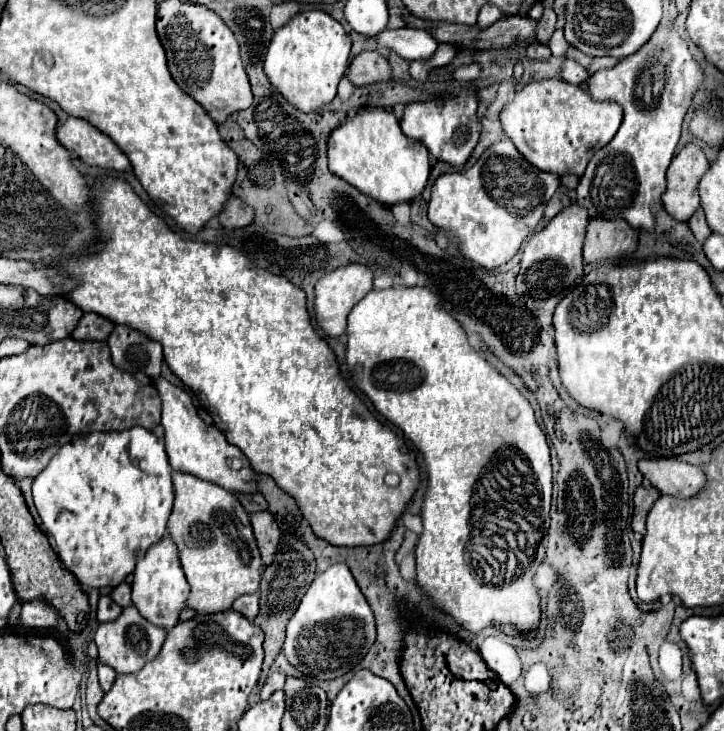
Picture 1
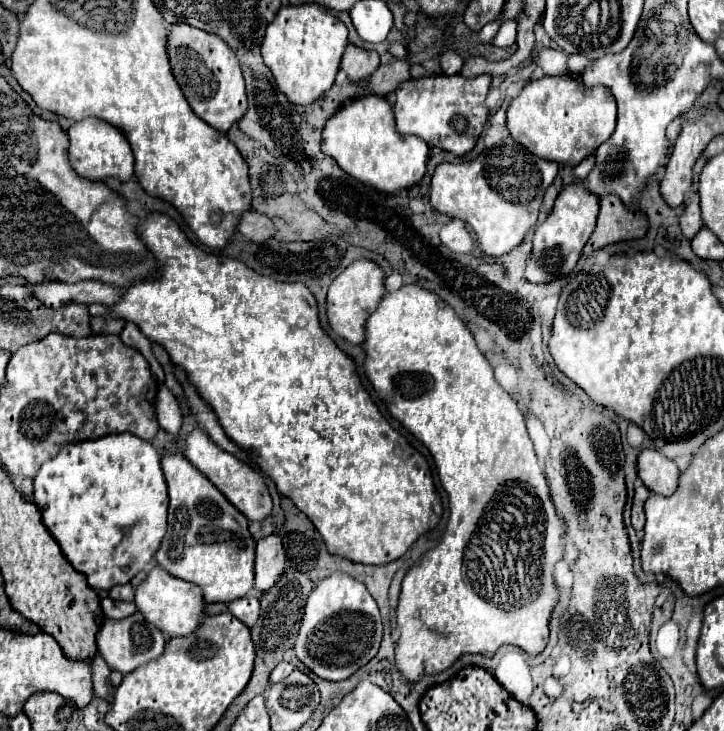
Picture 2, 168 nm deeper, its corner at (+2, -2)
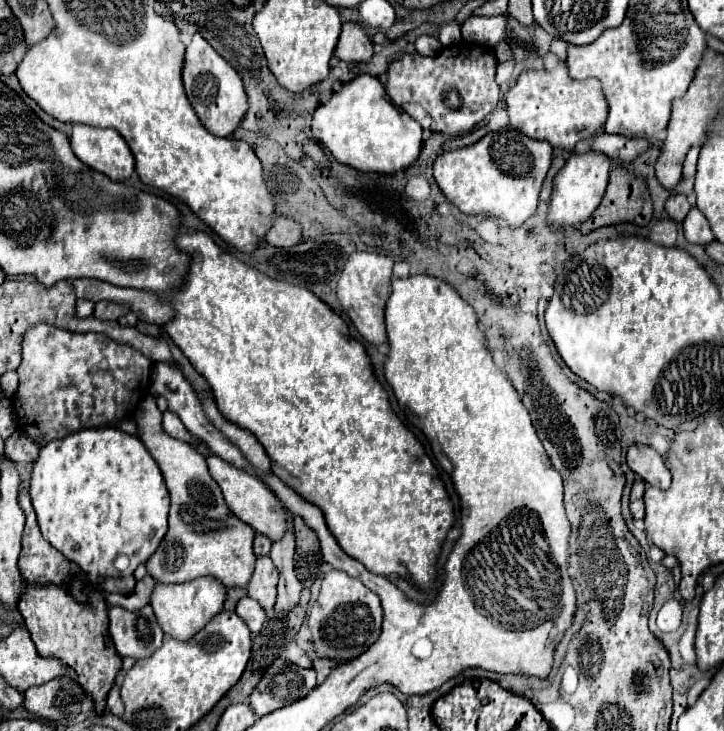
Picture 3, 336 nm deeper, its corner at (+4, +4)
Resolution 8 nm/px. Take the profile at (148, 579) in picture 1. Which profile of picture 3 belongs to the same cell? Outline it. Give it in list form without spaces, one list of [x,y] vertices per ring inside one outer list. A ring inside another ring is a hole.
[[[198,577],[194,581],[188,583],[180,583],[180,585],[162,585],[156,583],[154,595],[150,599],[150,605],[154,607],[158,625],[162,627],[162,631],[178,641],[188,641],[192,639],[202,627],[206,627],[206,623],[218,615],[224,607],[224,599],[226,599],[226,587],[212,577]]]

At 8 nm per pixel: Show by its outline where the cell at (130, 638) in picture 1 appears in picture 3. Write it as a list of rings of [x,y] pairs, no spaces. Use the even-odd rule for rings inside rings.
[[[112,605],[108,609],[108,619],[110,635],[122,657],[146,659],[162,645],[164,633],[156,623],[156,615],[150,605],[142,611],[126,611]]]

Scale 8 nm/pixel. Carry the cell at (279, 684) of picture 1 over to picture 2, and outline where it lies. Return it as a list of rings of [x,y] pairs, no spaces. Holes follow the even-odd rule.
[[[280,663],[280,665],[276,665],[274,667],[274,671],[270,673],[270,685],[274,685],[274,683],[280,683],[284,677],[288,677],[290,673],[294,671],[294,665],[292,663]]]

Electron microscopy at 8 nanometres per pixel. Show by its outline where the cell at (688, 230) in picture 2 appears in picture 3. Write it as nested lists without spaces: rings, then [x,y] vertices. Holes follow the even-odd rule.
[[[676,193],[676,195],[670,195],[668,197],[668,201],[666,201],[666,213],[670,215],[670,219],[674,219],[674,221],[680,221],[682,223],[682,219],[686,217],[686,213],[690,211],[690,201],[688,201],[688,197],[686,195],[682,195],[682,193]]]

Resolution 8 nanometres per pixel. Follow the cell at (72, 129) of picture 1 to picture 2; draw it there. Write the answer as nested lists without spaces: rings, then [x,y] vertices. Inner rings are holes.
[[[88,117],[88,119],[82,119],[82,121],[74,123],[66,133],[68,133],[68,141],[70,141],[68,157],[70,157],[72,167],[80,175],[96,179],[96,181],[102,181],[104,177],[114,177],[114,179],[120,179],[120,181],[128,181],[134,175],[132,149],[128,145],[126,137],[116,127],[108,125],[102,119]]]

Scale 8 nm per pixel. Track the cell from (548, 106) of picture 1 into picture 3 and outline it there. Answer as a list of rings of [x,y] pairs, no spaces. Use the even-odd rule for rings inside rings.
[[[566,65],[520,73],[518,81],[506,93],[506,111],[514,129],[522,131],[530,139],[542,139],[552,147],[568,151],[572,151],[578,141],[596,135],[608,115],[600,83],[596,79],[570,79]]]

